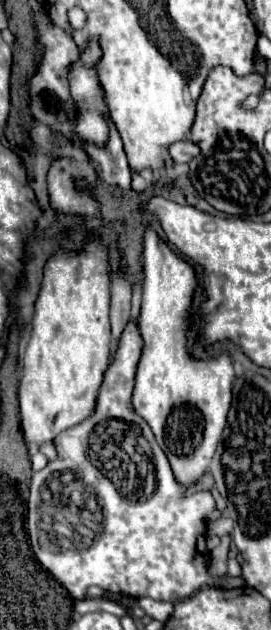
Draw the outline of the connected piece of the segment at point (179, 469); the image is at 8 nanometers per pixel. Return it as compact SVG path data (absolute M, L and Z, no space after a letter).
M145 232L145 280L139 316L143 354L137 366L133 408L151 426L157 444L167 454L171 470L183 488L195 486L209 470L227 424L235 380L229 356L193 360L185 350L187 308L195 284L193 268L175 256L155 232Z

